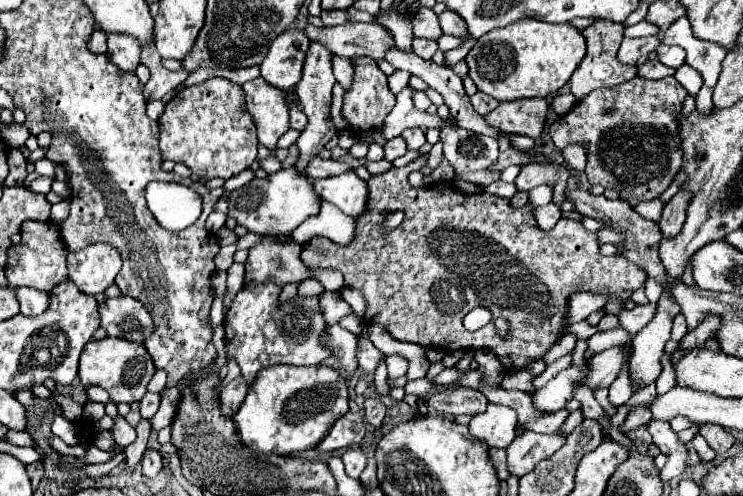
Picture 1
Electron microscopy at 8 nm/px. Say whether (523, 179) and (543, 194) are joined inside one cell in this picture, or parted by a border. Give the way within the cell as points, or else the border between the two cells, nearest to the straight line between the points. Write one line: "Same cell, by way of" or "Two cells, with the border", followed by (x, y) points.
Two cells, with the border (529, 191), (540, 185), (551, 186), (554, 189), (554, 202)

